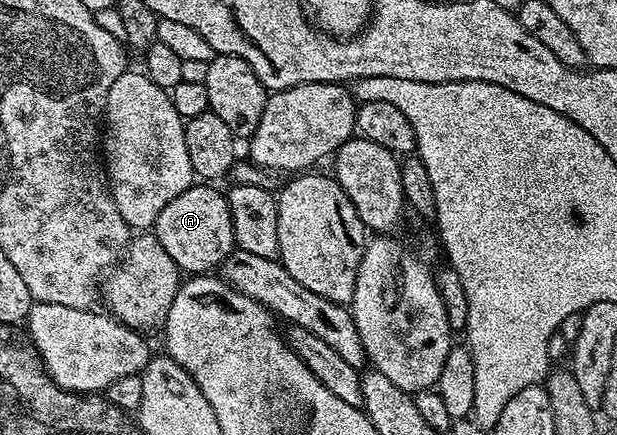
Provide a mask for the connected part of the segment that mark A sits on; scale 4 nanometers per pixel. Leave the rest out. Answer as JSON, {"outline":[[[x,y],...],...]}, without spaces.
{"outline":[[[194,182],[179,198],[159,210],[155,225],[158,242],[185,274],[209,274],[235,251],[229,197],[209,182]]]}

